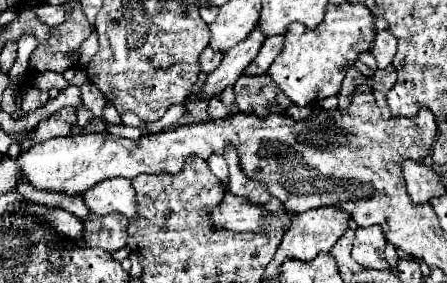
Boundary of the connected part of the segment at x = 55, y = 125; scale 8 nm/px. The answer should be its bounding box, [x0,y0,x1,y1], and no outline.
[21,108,77,150]

